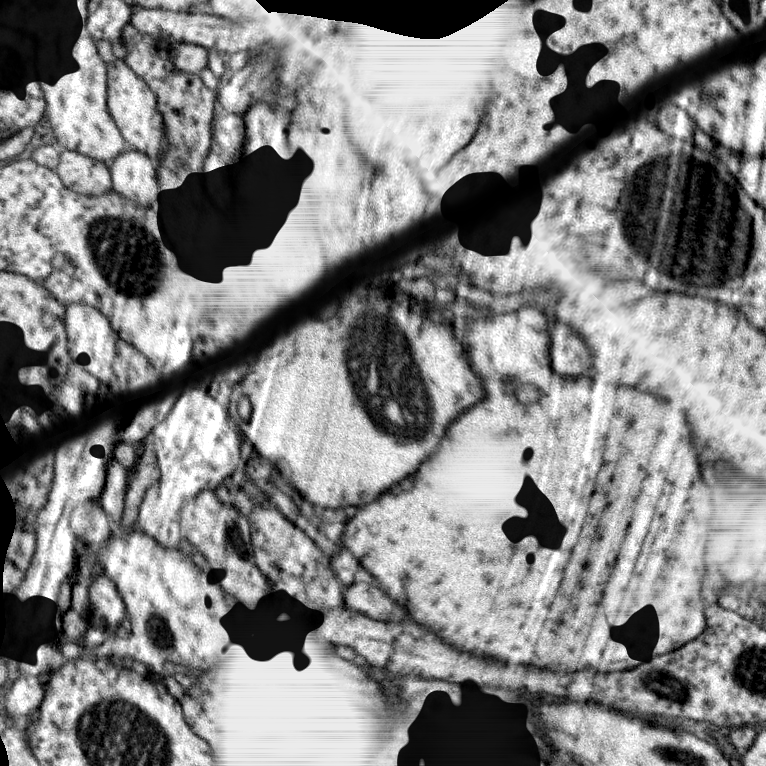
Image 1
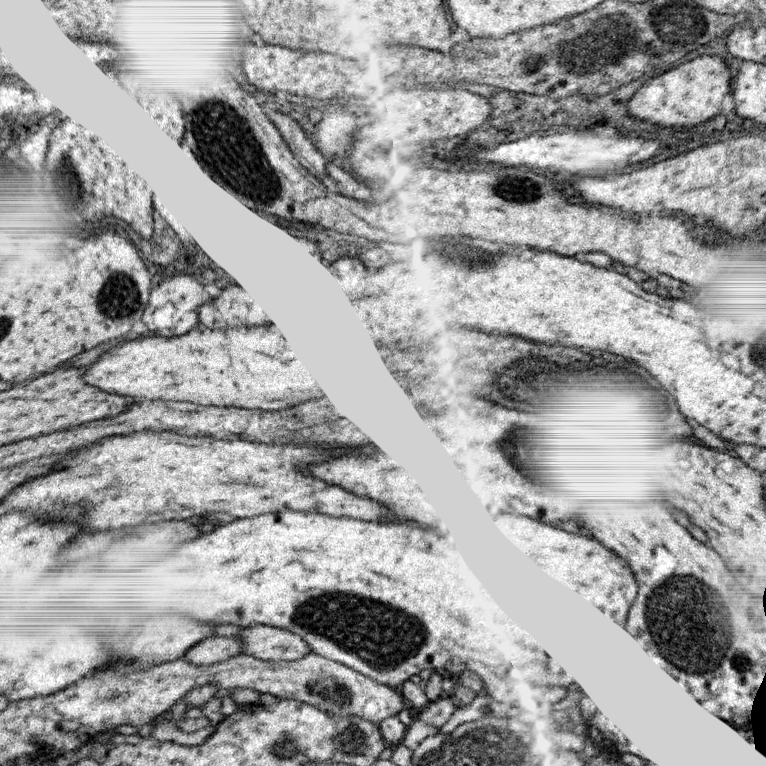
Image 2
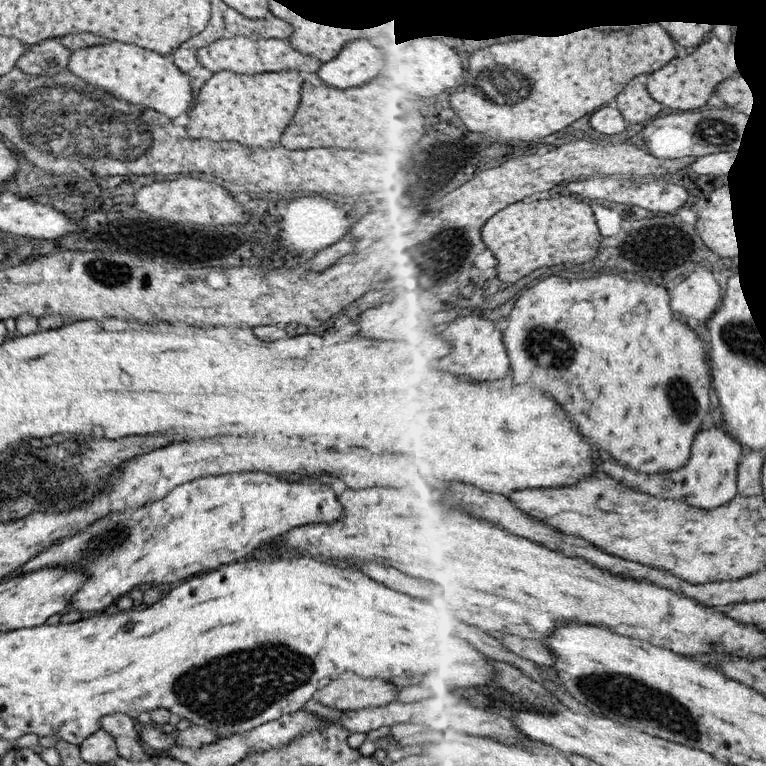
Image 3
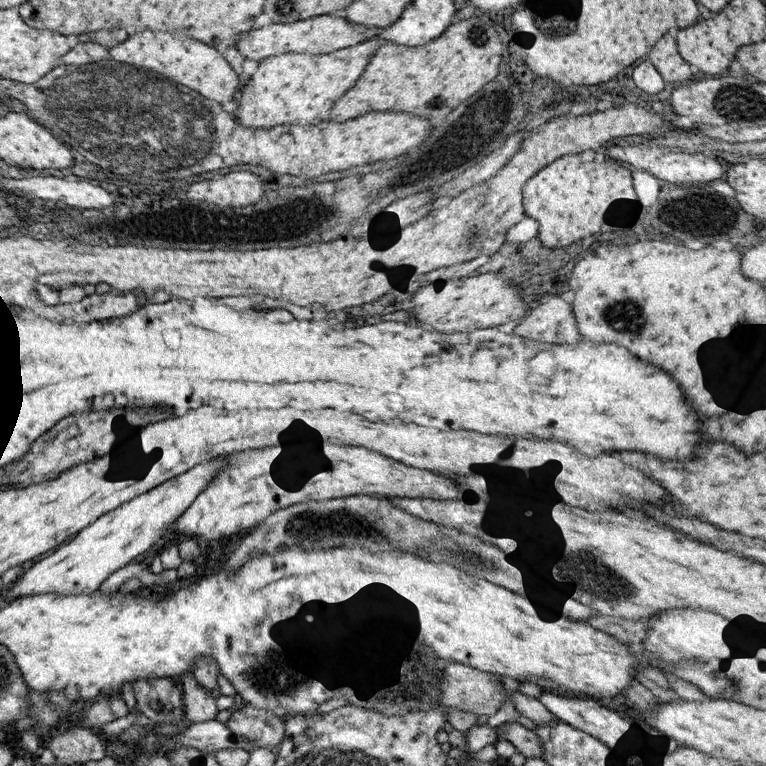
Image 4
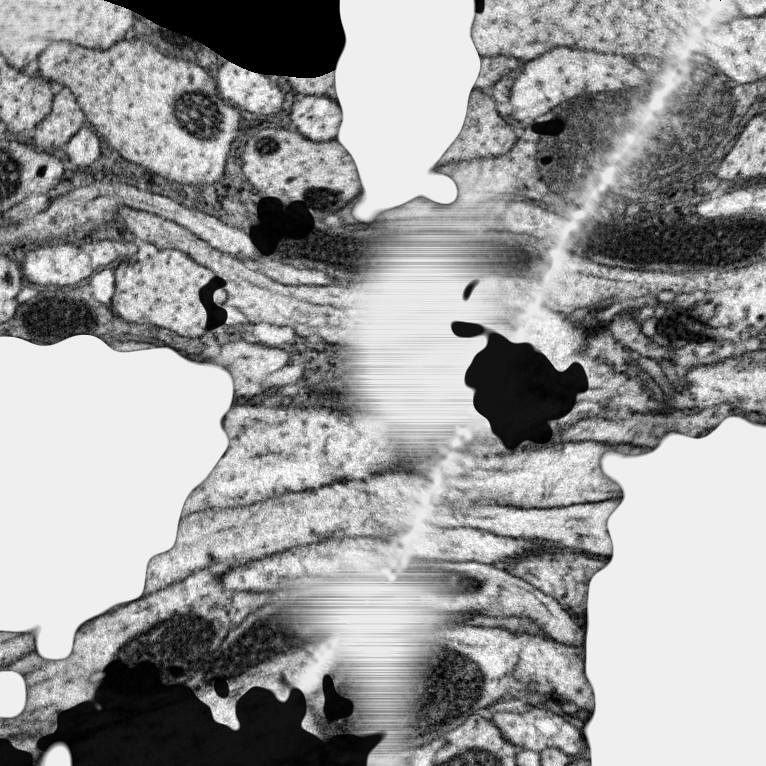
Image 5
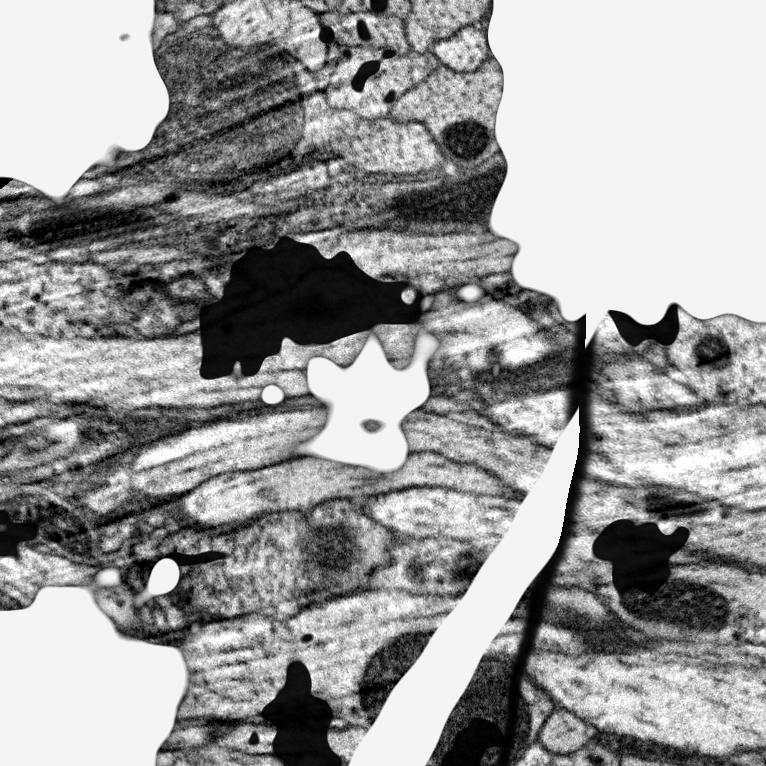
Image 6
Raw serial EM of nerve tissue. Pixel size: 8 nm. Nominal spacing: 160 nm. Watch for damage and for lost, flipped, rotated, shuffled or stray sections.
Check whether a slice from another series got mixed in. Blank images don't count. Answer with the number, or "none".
1

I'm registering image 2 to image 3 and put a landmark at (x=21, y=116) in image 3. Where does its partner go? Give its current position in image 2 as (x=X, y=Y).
(x=662, y=41)

